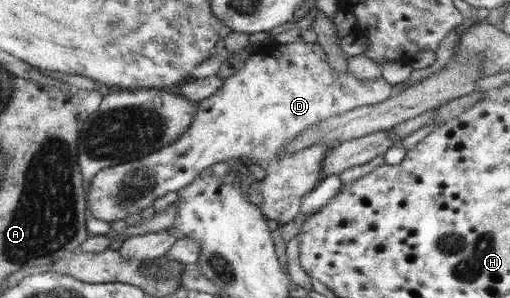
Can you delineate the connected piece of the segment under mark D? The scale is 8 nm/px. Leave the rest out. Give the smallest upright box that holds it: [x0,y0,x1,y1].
[88,41,393,224]

